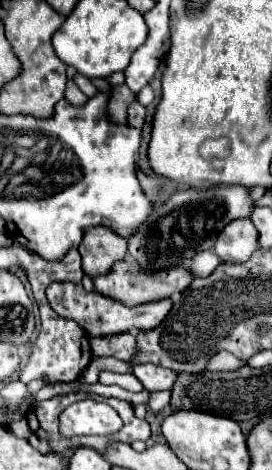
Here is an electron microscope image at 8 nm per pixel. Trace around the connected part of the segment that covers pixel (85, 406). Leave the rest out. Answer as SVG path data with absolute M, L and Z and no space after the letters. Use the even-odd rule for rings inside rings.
M80 400L60 414L60 432L64 436L78 434L112 434L118 432L122 420L118 412L98 400Z

